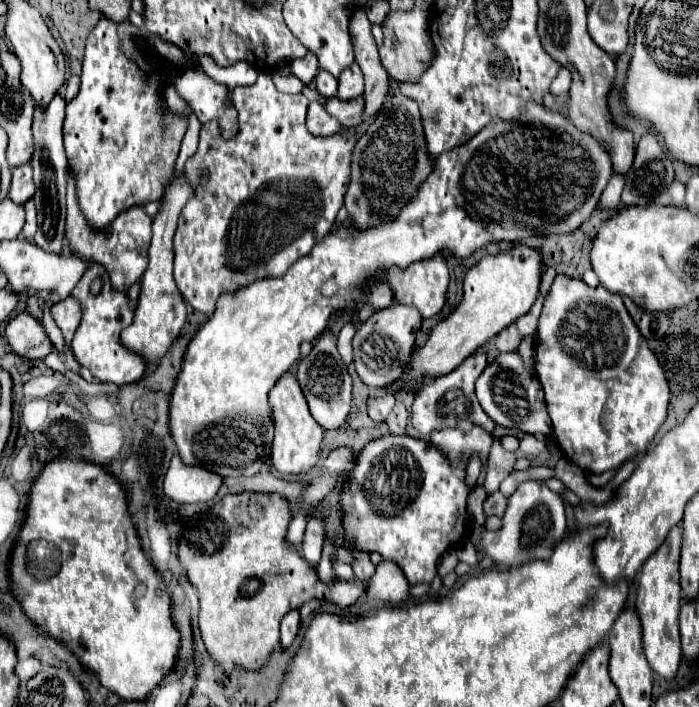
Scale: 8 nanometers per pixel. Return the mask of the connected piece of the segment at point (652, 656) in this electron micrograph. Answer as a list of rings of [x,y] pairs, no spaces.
[[[676,525],[670,529],[670,533],[666,535],[658,551],[642,563],[642,569],[636,579],[636,611],[642,621],[644,653],[654,673],[664,679],[674,679],[682,657],[680,633],[678,633],[678,615],[680,615],[680,601],[682,601],[680,571],[678,571],[680,545],[682,545],[682,531],[680,525]]]

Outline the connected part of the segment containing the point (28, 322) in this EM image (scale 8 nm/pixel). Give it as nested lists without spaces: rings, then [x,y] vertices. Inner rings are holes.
[[[30,313],[16,315],[4,331],[8,347],[12,353],[24,359],[44,359],[52,351],[52,343],[40,325]]]

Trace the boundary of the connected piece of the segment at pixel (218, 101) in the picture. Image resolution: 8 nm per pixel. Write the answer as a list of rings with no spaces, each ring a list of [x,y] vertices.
[[[178,73],[176,93],[188,101],[200,123],[220,119],[224,115],[226,85],[212,81],[206,73]]]

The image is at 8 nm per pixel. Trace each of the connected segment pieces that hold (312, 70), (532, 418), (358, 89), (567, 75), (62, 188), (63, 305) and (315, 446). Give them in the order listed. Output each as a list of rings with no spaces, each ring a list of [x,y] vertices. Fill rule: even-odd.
[[[306,55],[302,59],[292,59],[292,75],[296,75],[302,83],[310,83],[314,75],[318,75],[318,61],[314,55]]]
[[[516,351],[512,353],[500,353],[478,377],[476,381],[476,395],[490,419],[494,419],[496,425],[504,429],[516,429],[522,433],[538,433],[538,431],[550,431],[550,417],[546,413],[546,405],[542,403],[542,387],[534,375],[532,367],[524,367],[520,355]]]
[[[352,63],[350,67],[346,67],[342,71],[342,75],[338,77],[338,97],[340,99],[356,99],[364,93],[364,75],[358,67],[358,63]]]
[[[563,67],[550,85],[550,93],[557,97],[567,97],[570,85],[571,73],[566,67]]]
[[[54,95],[50,105],[46,109],[36,107],[34,109],[34,123],[32,123],[32,135],[34,135],[34,155],[30,159],[30,165],[34,169],[34,185],[36,193],[32,197],[36,205],[38,215],[38,231],[34,235],[34,243],[46,251],[46,253],[60,253],[62,241],[64,241],[64,221],[66,221],[66,181],[68,181],[68,165],[66,155],[62,147],[62,127],[64,127],[64,113],[66,101],[60,95]]]
[[[68,297],[66,301],[58,301],[58,303],[50,309],[50,313],[52,313],[52,319],[56,321],[56,325],[60,327],[66,345],[70,345],[70,343],[72,343],[72,337],[74,337],[74,331],[76,331],[78,323],[80,323],[78,303],[76,303],[72,297]]]
[[[286,371],[276,385],[272,387],[270,395],[268,395],[268,405],[272,411],[272,425],[274,425],[274,439],[272,439],[272,447],[270,447],[270,457],[274,467],[280,473],[304,473],[308,471],[314,463],[316,457],[320,453],[320,443],[324,437],[324,429],[318,427],[318,423],[314,421],[314,417],[308,411],[308,403],[302,395],[302,389],[296,381],[296,375],[292,371]]]

